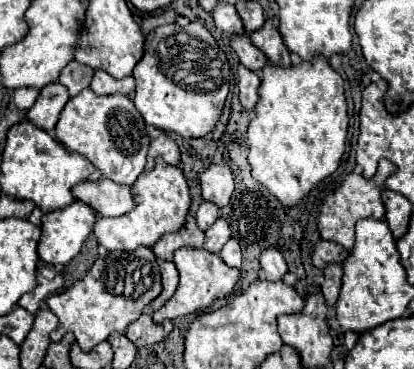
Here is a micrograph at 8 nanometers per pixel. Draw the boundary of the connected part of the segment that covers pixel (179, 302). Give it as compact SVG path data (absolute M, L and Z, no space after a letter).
M182 248L182 250L178 250L174 254L174 264L176 264L176 268L180 272L180 286L178 286L176 294L160 310L156 310L152 314L154 322L158 322L158 324L164 322L164 320L174 320L174 318L180 318L180 316L186 316L186 314L206 310L214 300L228 296L234 290L234 286L236 286L236 282L240 278L238 268L226 266L226 262L218 254L206 252L206 250Z

